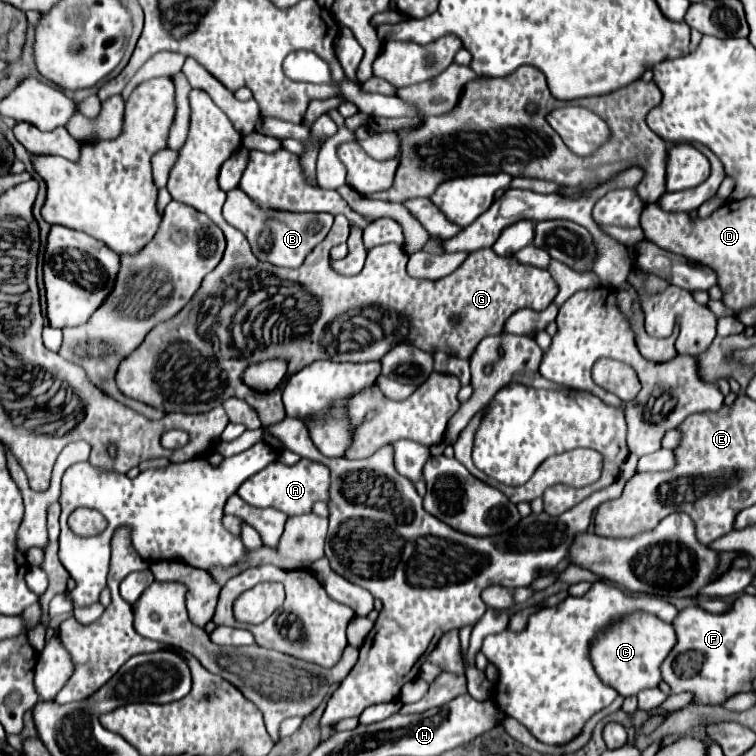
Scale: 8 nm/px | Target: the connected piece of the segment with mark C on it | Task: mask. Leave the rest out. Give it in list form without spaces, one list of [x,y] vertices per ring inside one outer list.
[[[631,615],[625,619],[625,623],[619,623],[611,627],[605,635],[597,637],[591,647],[591,661],[601,677],[603,683],[613,687],[619,695],[631,697],[637,695],[643,689],[659,687],[661,679],[661,663],[673,651],[677,645],[677,633],[673,631],[673,625],[649,615]]]

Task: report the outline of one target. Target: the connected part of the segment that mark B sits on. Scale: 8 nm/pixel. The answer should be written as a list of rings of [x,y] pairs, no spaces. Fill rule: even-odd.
[[[239,189],[229,191],[227,201],[223,205],[223,215],[227,223],[235,223],[235,227],[239,227],[245,233],[245,237],[253,245],[253,255],[259,261],[267,261],[277,267],[297,269],[303,265],[305,257],[313,251],[313,247],[327,237],[333,225],[333,215],[289,215],[289,213],[279,215],[279,213],[283,211],[259,211],[253,205],[253,201]]]

